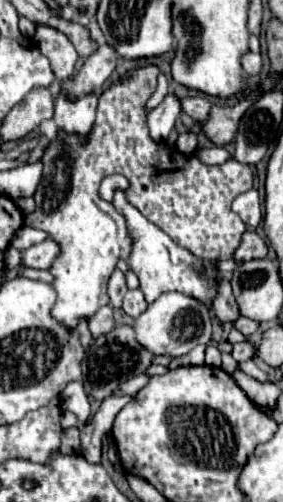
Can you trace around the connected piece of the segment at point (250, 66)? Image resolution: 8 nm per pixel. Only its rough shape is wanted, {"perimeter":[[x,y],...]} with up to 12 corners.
{"perimeter":[[247,52],[241,56],[245,74],[257,74],[261,70],[261,56]]}

